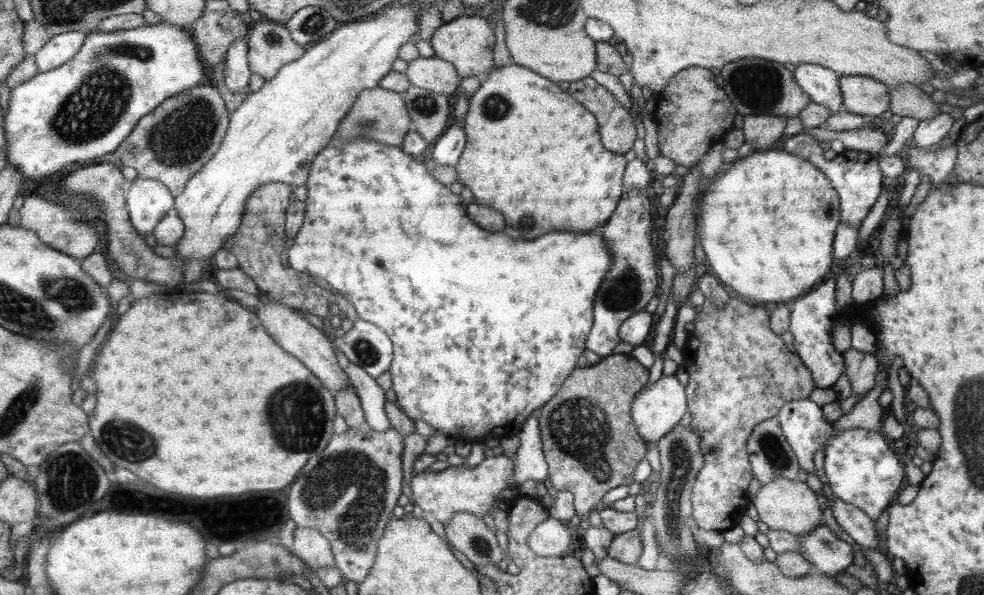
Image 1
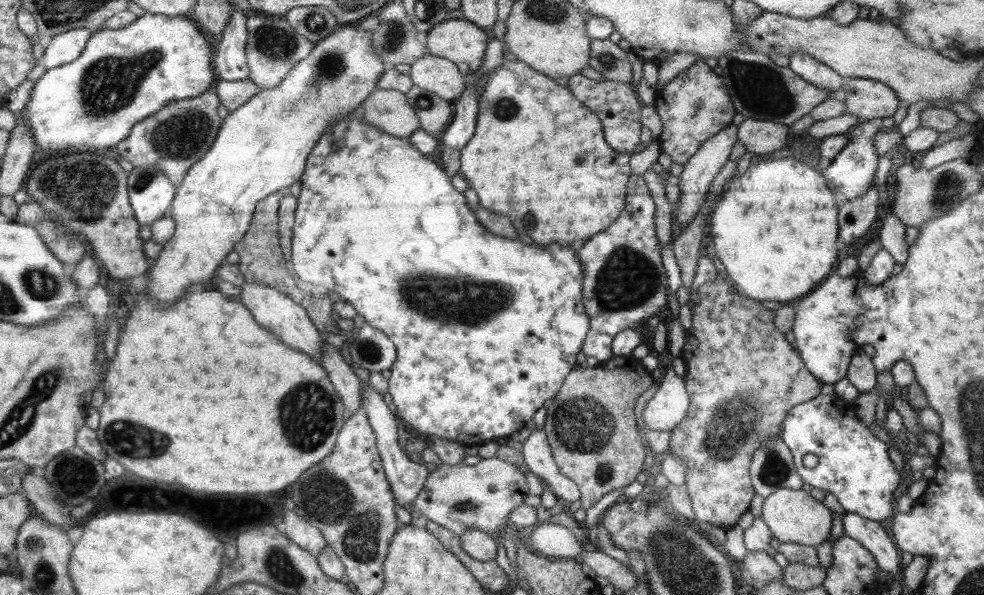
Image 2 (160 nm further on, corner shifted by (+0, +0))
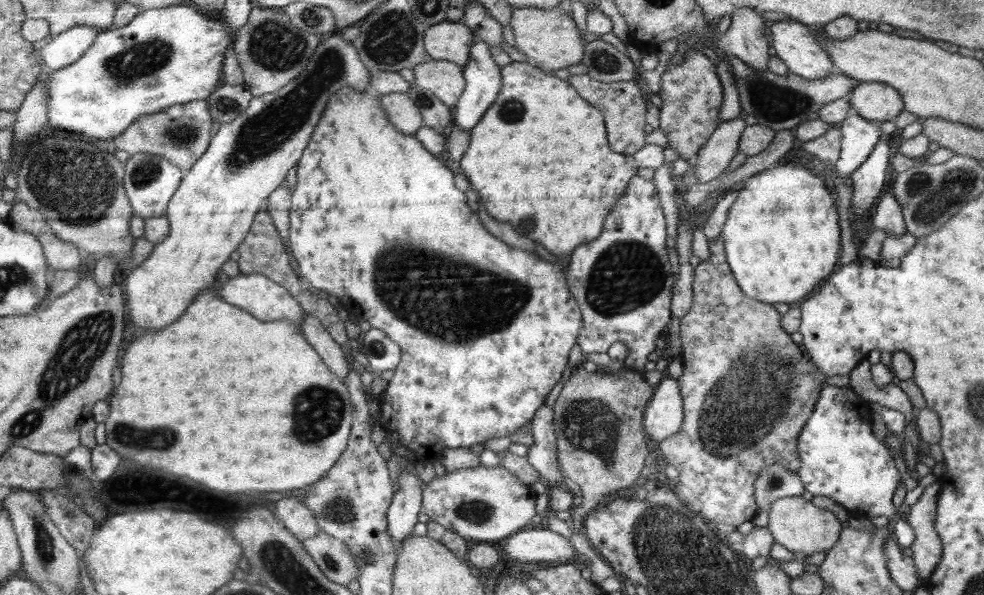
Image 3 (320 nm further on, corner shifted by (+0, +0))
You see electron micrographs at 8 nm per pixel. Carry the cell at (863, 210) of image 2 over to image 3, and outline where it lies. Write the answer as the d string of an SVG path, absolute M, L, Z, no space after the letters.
M883 137L876 143L876 147L864 162L851 174L853 198L850 210L852 220L856 216L864 216L874 199L880 194L886 182L886 170L890 166L891 141Z

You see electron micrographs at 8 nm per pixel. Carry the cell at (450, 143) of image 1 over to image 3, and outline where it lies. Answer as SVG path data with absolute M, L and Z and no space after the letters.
M476 39L470 60L462 67L465 88L455 104L454 124L463 131L471 131L499 97L501 66L492 60L488 48L486 42Z

